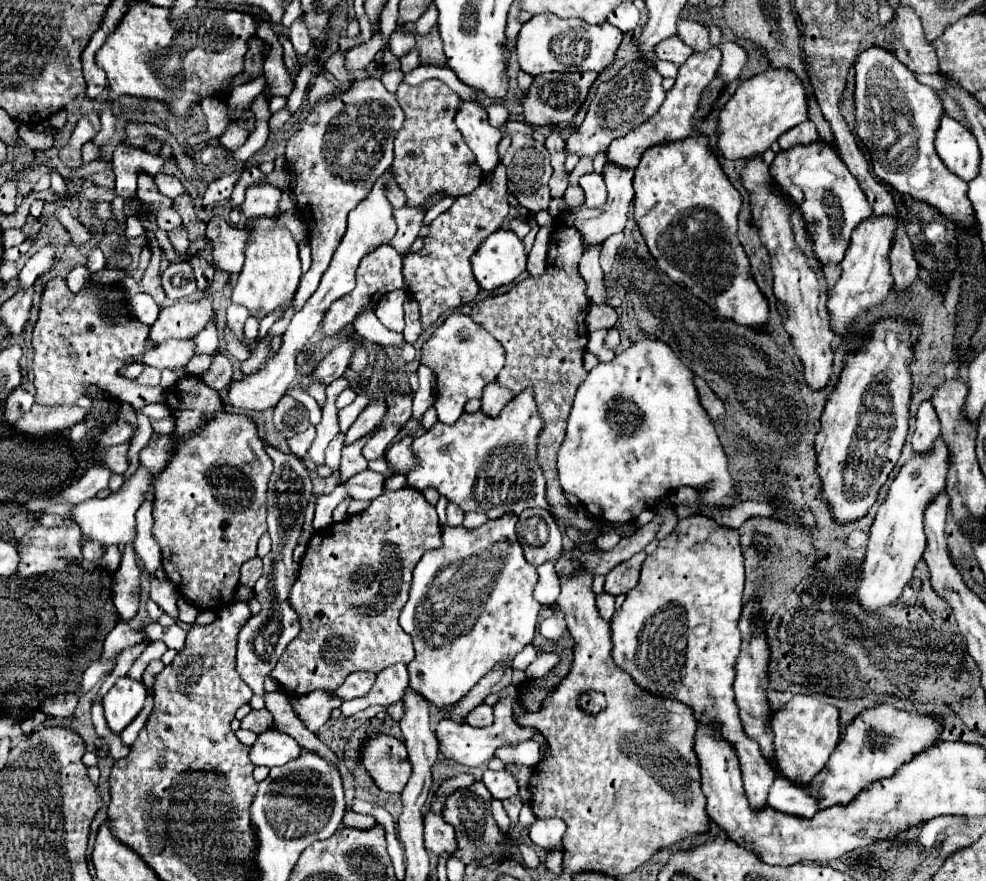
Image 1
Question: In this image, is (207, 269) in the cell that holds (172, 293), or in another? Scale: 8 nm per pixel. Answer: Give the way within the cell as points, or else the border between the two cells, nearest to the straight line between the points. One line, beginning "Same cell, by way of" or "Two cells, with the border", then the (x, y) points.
Two cells, with the border (188, 261), (189, 264), (191, 264), (192, 269), (194, 270), (197, 290)

